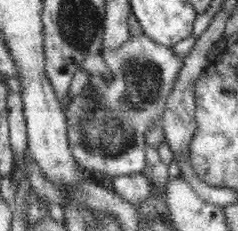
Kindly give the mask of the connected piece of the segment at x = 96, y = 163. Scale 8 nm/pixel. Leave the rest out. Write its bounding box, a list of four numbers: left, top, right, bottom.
[65,34,183,177]

